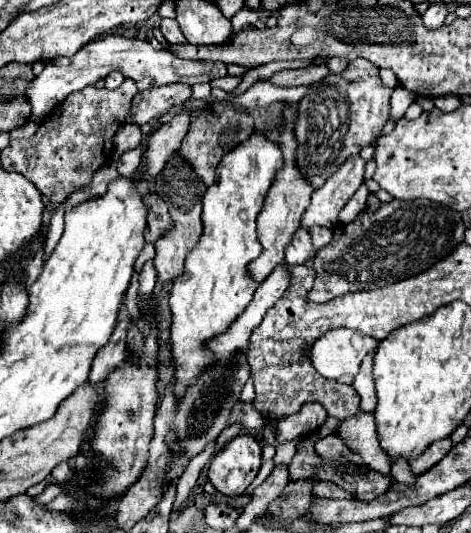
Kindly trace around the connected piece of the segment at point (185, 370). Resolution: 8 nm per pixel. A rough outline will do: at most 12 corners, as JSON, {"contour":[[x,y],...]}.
{"contour":[[254,133],[222,157],[170,291],[176,397],[258,289],[256,215],[282,161]]}

